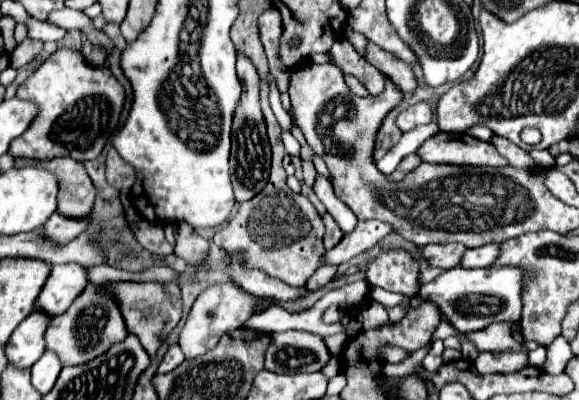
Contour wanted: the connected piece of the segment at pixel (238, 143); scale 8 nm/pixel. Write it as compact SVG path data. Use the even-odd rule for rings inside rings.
M241 55L237 57L237 75L239 75L239 81L243 83L243 95L241 95L239 107L235 109L235 123L233 123L233 133L231 133L231 139L233 139L231 183L233 183L237 203L243 203L243 201L253 199L267 185L269 169L271 169L271 147L269 147L265 121L261 115L261 107L259 107L259 75L247 57L241 57Z

